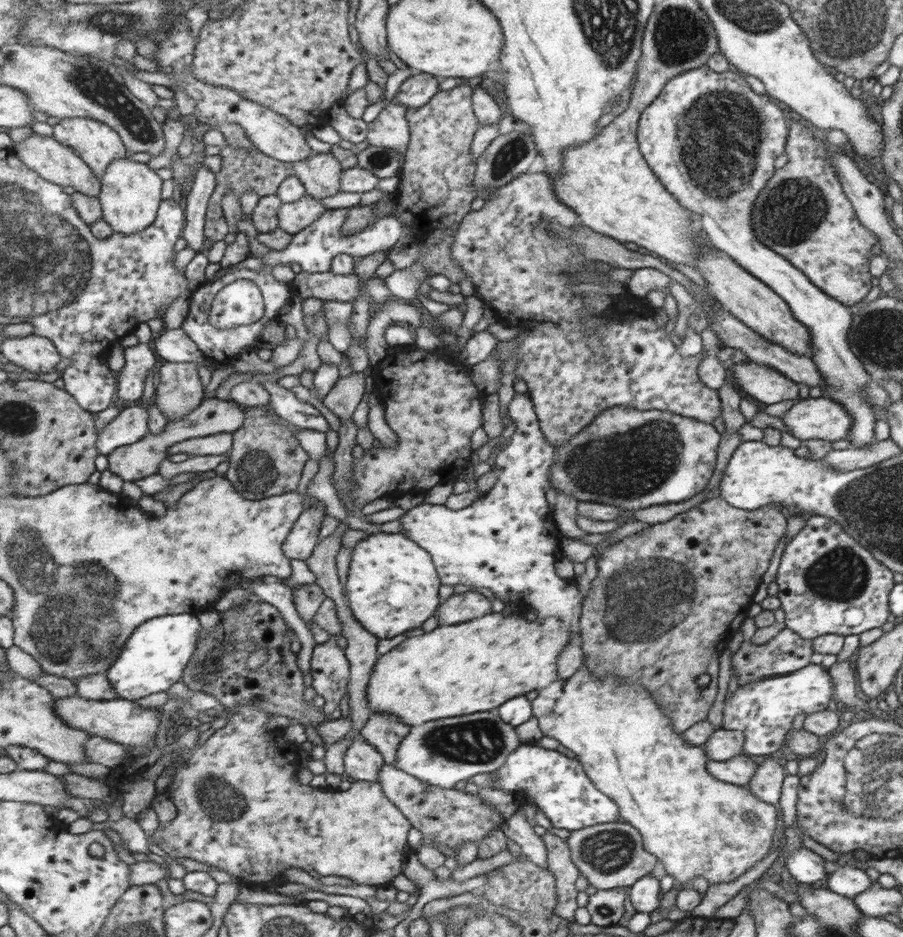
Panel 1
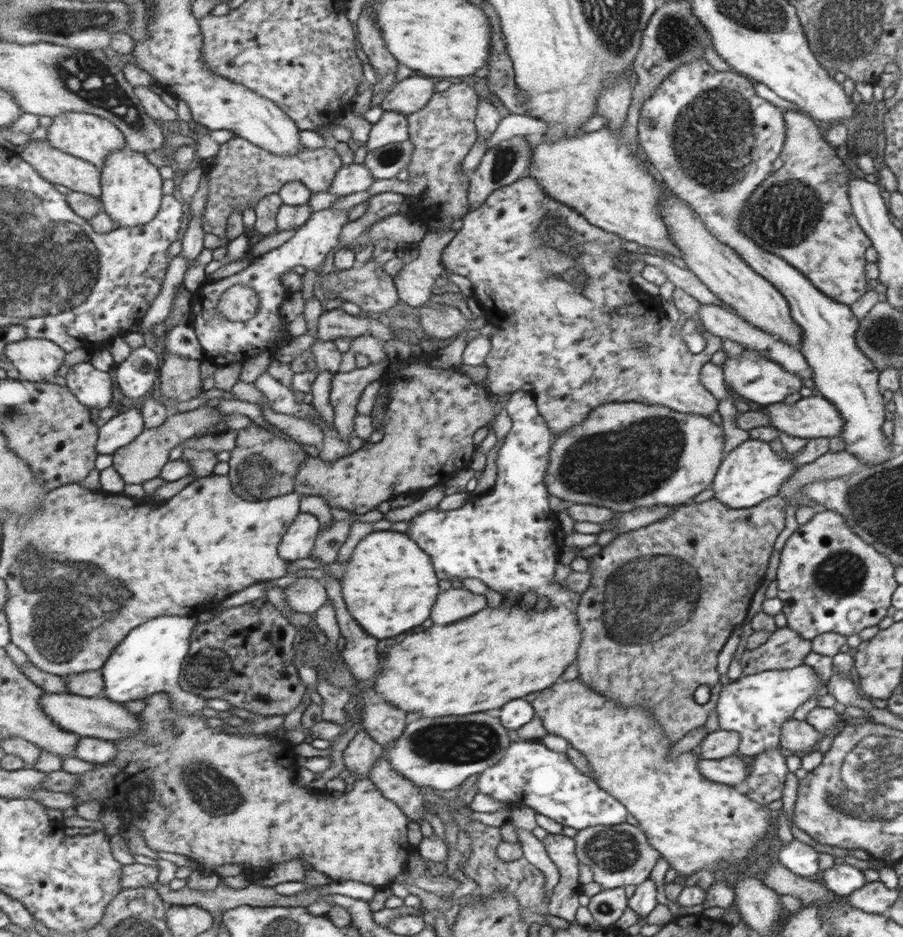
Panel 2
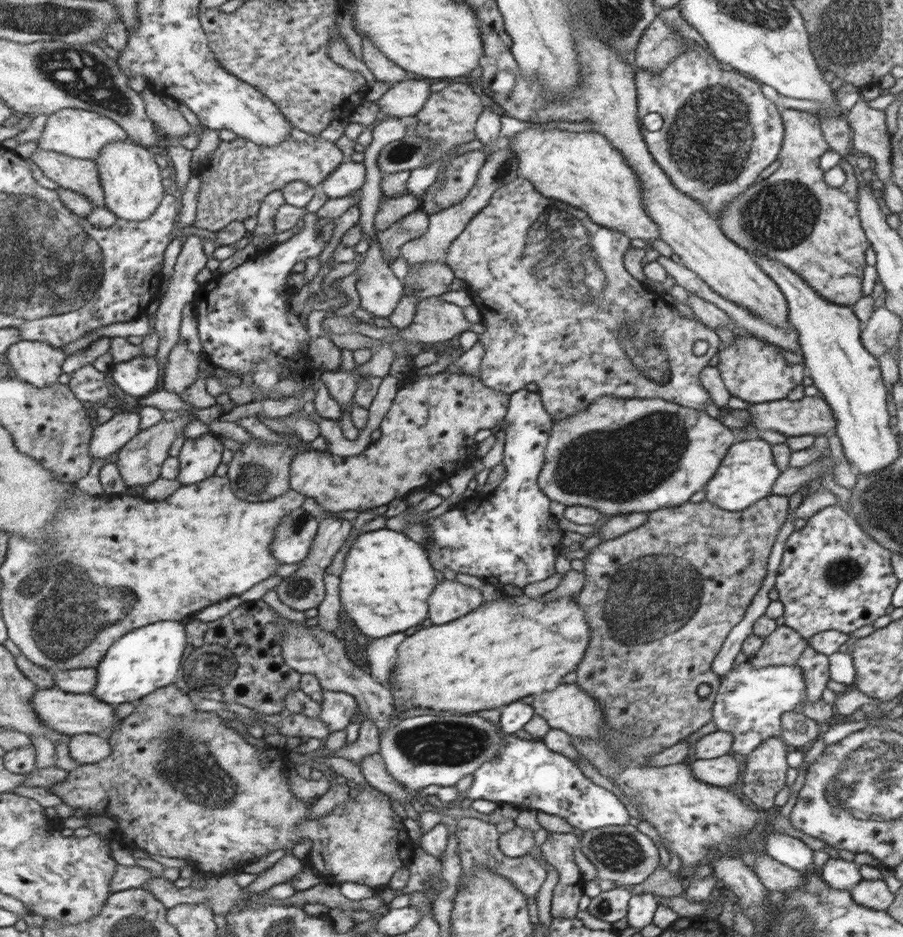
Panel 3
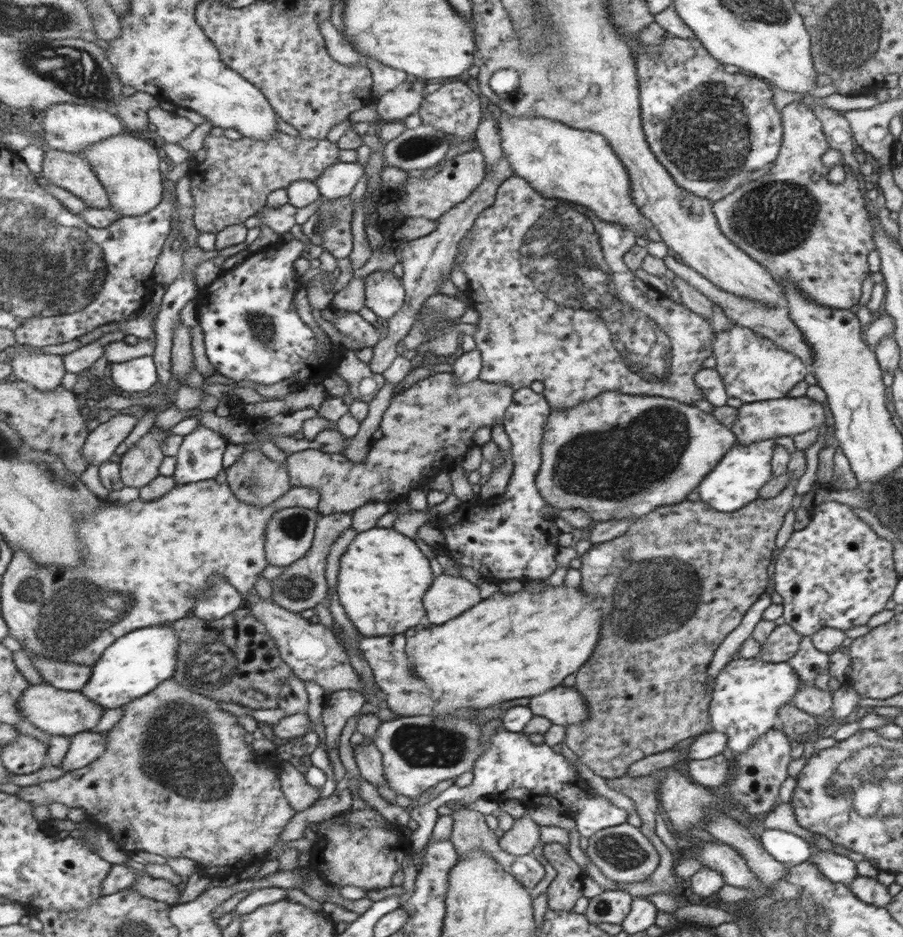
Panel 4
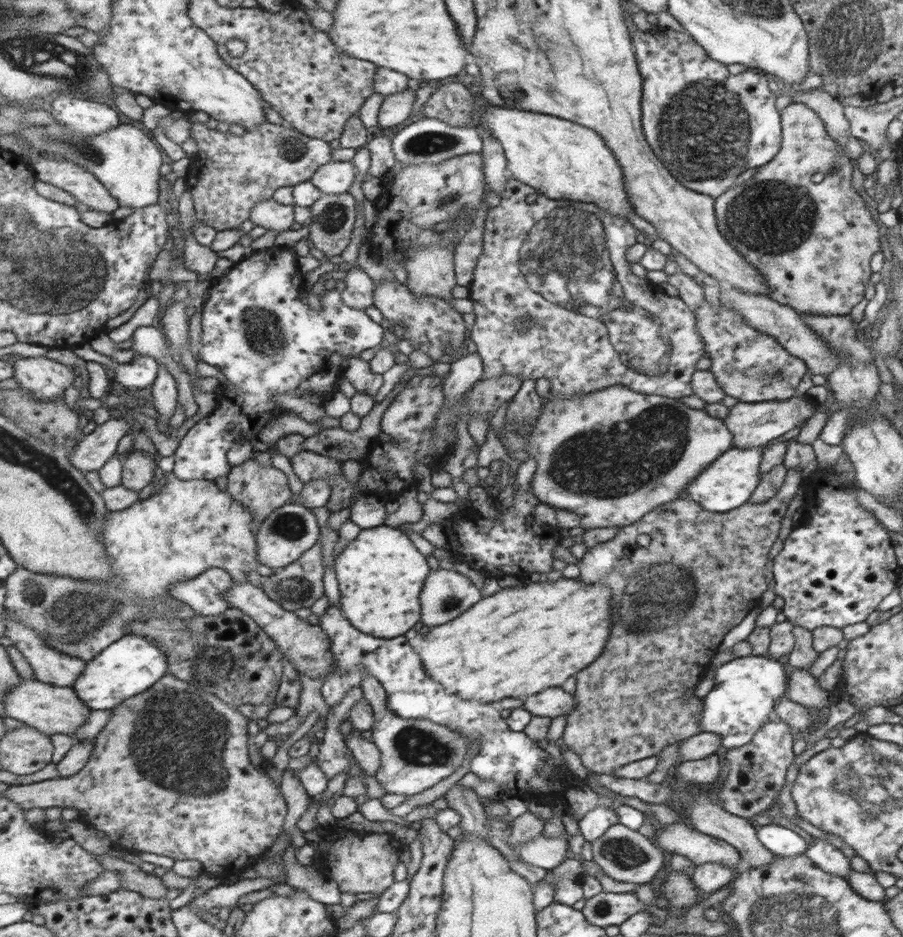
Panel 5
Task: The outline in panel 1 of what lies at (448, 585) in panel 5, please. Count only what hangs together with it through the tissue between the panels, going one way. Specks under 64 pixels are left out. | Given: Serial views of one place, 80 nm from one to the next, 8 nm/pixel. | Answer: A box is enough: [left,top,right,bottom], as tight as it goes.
[435,591,491,624]

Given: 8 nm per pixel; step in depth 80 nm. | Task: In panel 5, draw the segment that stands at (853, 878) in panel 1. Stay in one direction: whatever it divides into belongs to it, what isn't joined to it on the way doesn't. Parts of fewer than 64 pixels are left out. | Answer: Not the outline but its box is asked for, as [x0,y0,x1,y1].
[804,838,851,880]

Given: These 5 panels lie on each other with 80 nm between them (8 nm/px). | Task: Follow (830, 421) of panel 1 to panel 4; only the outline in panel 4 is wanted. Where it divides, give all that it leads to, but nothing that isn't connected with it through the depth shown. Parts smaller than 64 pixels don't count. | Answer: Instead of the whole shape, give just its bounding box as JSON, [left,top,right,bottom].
[730,396,830,445]

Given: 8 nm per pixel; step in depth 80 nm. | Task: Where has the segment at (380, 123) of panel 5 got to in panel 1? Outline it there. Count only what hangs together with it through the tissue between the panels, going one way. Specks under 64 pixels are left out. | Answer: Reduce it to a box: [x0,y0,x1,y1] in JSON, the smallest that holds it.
[391,72,439,108]

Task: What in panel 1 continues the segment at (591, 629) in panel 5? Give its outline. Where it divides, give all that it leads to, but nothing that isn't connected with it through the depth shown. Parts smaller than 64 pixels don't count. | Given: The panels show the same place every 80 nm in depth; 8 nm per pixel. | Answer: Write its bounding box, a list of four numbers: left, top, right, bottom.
[365,612,571,727]

